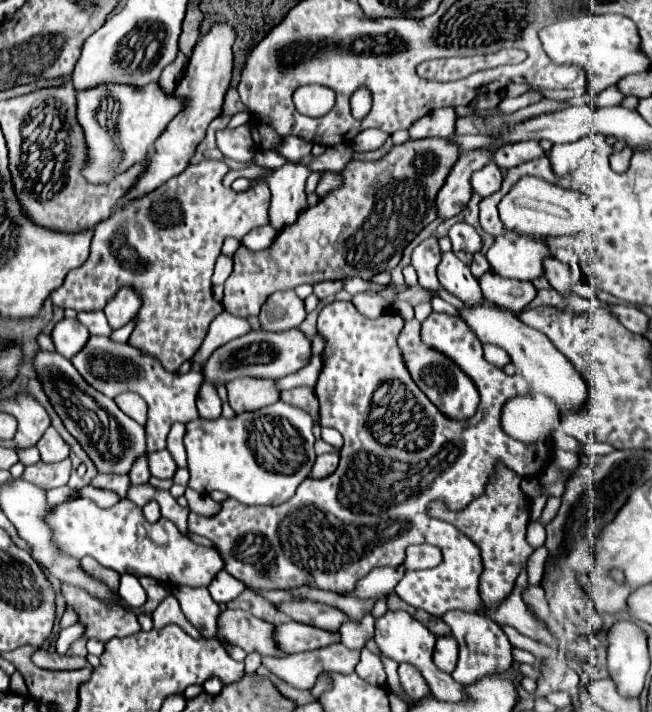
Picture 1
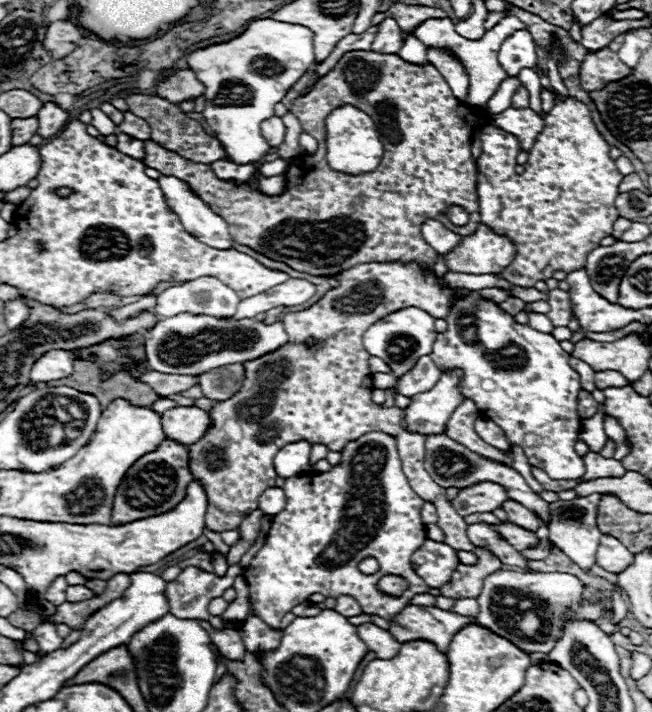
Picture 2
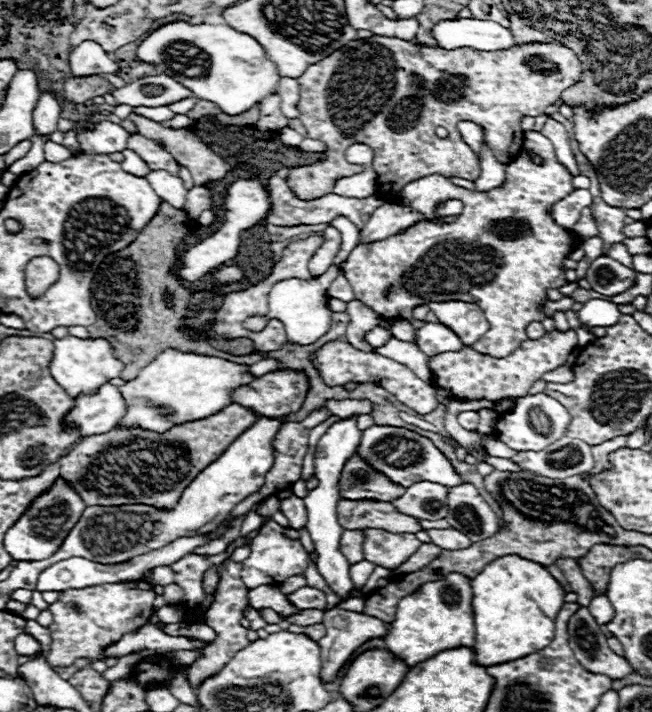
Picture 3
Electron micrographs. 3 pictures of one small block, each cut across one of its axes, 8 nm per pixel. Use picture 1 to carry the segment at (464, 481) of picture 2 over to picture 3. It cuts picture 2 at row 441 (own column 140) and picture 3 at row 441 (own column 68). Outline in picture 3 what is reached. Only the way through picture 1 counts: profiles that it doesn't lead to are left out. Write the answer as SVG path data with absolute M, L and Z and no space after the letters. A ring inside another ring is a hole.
M370 426L362 432L362 440L358 446L358 454L370 462L376 470L384 472L396 484L408 488L408 484L416 484L416 480L432 480L444 484L448 488L462 484L462 478L456 474L450 460L432 444L430 438L424 438L412 430L396 428L396 426Z

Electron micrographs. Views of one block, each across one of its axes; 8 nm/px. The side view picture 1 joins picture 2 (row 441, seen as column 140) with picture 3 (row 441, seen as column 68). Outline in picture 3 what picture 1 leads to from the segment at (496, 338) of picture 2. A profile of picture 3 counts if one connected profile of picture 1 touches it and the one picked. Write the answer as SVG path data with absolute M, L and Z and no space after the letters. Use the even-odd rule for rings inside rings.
M538 392L538 394L528 394L528 396L518 398L516 406L512 410L500 414L496 420L496 434L498 434L498 440L504 442L512 450L540 452L548 444L560 440L564 436L568 424L570 424L568 410L558 400L552 400L552 396Z

